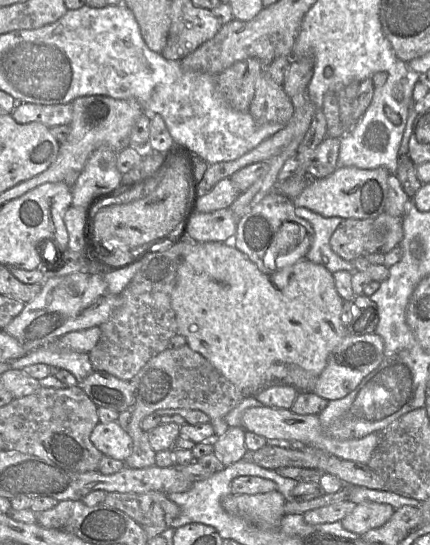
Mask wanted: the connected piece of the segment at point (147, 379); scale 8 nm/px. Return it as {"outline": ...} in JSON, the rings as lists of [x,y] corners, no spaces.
{"outline":[[[188,344],[166,349],[152,358],[131,380],[134,388],[134,404],[119,414],[118,423],[131,436],[133,451],[124,461],[130,468],[142,469],[155,465],[156,452],[151,447],[141,421],[158,409],[183,408],[200,410],[210,418],[215,438],[228,430],[226,415],[245,398],[242,392],[227,380],[206,358],[193,351]]]}

